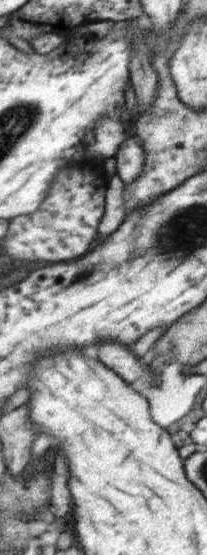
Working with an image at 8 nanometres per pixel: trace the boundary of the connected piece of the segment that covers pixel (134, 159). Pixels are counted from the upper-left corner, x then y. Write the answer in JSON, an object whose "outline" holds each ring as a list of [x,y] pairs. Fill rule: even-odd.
{"outline":[[[125,135],[118,152],[115,154],[117,175],[124,184],[132,184],[143,172],[145,154],[139,139]]]}

